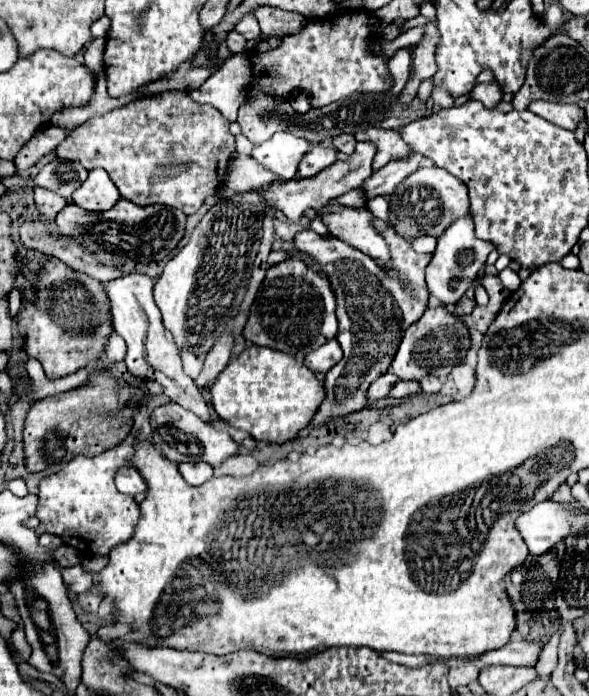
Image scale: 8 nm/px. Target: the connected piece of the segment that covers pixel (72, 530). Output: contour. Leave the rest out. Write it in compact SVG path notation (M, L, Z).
M123 441L97 457L77 455L61 471L43 477L39 483L39 505L35 513L41 519L37 535L59 535L71 547L77 547L77 539L83 539L87 549L97 555L107 555L111 547L125 543L133 535L133 527L139 519L139 505L131 495L117 491L113 475L129 465L133 455L135 443Z

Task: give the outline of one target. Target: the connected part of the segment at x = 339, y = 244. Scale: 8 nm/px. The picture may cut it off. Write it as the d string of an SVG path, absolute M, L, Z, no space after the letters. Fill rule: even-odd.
M373 219L373 227L381 231L385 243L389 243L391 269L379 267L373 257L361 253L359 249L333 235L321 237L311 229L303 229L293 239L295 249L311 257L331 283L331 289L337 297L337 341L343 349L341 363L337 363L325 375L325 399L313 423L325 423L351 411L359 411L367 405L369 385L389 371L397 343L401 343L401 335L413 321L423 315L429 303L425 267L429 265L431 255L413 251L411 245L381 219ZM377 319L381 319L381 323L377 323ZM377 327L381 327L381 331L377 331Z

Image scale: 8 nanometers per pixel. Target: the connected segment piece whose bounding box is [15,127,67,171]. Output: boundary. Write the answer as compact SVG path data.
M41 127L31 141L17 153L15 157L15 167L17 171L25 171L31 165L35 165L41 157L53 153L57 149L57 145L67 137L65 129L49 129L49 127Z

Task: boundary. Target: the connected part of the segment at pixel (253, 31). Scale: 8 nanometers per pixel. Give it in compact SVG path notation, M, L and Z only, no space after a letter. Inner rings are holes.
M253 13L245 15L239 23L235 23L235 31L241 33L247 40L251 40L253 37L258 37L261 33L258 21L253 17Z

